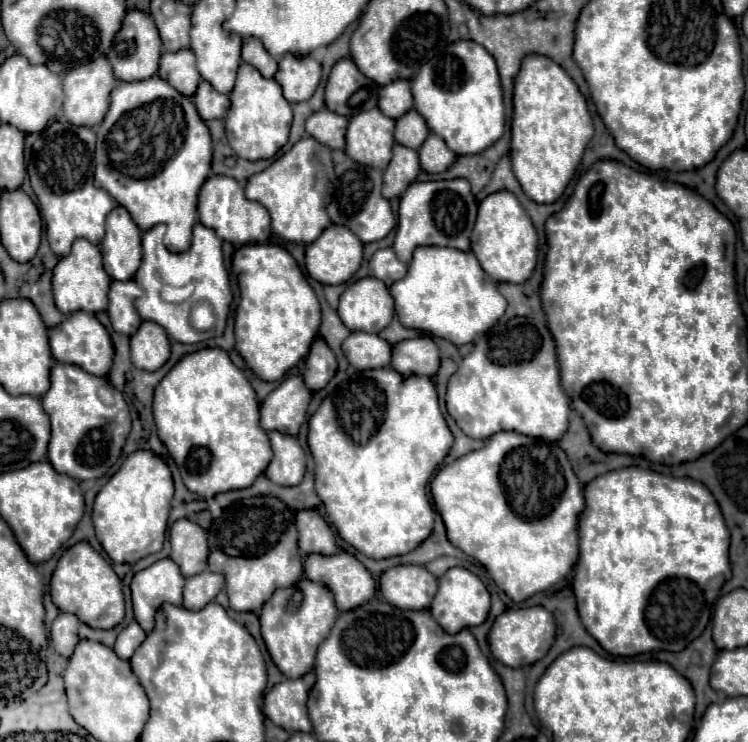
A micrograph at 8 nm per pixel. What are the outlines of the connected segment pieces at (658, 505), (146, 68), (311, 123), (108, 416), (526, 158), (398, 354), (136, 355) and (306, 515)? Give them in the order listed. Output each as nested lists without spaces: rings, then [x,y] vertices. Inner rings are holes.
[[[638,466],[610,470],[584,488],[586,510],[580,514],[580,558],[574,568],[574,598],[582,624],[614,656],[652,650],[684,650],[706,628],[724,582],[730,580],[730,532],[710,490],[690,478],[664,476]]]
[[[128,10],[126,18],[122,22],[122,28],[116,34],[116,38],[112,42],[112,48],[108,52],[108,60],[112,62],[114,76],[122,82],[134,82],[134,80],[150,78],[158,70],[160,56],[162,56],[160,36],[156,34],[156,24],[152,22],[150,14],[140,12],[140,10]]]
[[[322,108],[322,110],[314,112],[306,120],[306,132],[312,138],[316,138],[318,142],[324,142],[326,146],[330,146],[332,150],[344,148],[346,126],[348,126],[348,118],[336,114],[328,108]]]
[[[56,362],[50,370],[50,390],[42,396],[42,406],[52,422],[48,460],[56,472],[76,480],[104,476],[118,460],[130,432],[130,412],[122,394],[106,378],[92,376],[80,366]]]
[[[528,54],[514,78],[512,104],[512,172],[530,200],[540,204],[556,202],[572,180],[584,148],[594,134],[586,100],[576,82],[554,60],[540,54]]]
[[[420,336],[392,346],[392,368],[400,374],[434,376],[440,366],[440,352],[432,338]]]
[[[142,322],[138,332],[134,336],[130,336],[130,356],[132,356],[132,364],[136,368],[148,370],[148,372],[158,370],[170,358],[170,338],[164,332],[164,328],[156,322]]]
[[[298,510],[296,512],[296,528],[300,534],[298,548],[300,554],[334,554],[336,540],[332,534],[332,528],[326,524],[326,520],[316,510]]]

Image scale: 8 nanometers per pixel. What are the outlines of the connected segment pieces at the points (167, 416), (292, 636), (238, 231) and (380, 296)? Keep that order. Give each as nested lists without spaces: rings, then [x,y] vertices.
[[[202,348],[186,354],[170,368],[154,392],[154,422],[160,440],[166,444],[180,470],[184,486],[202,498],[212,498],[236,488],[248,488],[266,470],[272,458],[268,432],[260,426],[256,392],[222,348]]]
[[[298,580],[292,588],[280,588],[272,594],[272,598],[262,606],[260,624],[262,624],[262,638],[270,652],[272,662],[286,678],[300,678],[314,666],[314,656],[330,634],[336,622],[336,606],[332,602],[332,592],[326,586],[316,582]]]
[[[208,176],[198,194],[198,216],[204,226],[212,226],[222,240],[230,244],[266,242],[270,238],[270,214],[258,202],[244,196],[244,186],[228,176]]]
[[[368,276],[352,282],[342,292],[338,314],[348,330],[378,334],[384,326],[390,324],[394,302],[384,282]]]

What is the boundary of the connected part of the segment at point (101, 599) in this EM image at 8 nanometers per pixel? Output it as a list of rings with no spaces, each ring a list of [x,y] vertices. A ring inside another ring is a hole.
[[[78,542],[68,548],[56,564],[50,580],[52,602],[62,610],[76,614],[90,628],[114,628],[124,618],[122,584],[110,562],[106,562],[88,542]]]

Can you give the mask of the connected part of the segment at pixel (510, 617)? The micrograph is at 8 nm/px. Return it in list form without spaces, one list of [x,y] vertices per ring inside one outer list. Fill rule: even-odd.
[[[532,606],[532,608],[506,610],[504,614],[500,614],[492,624],[488,644],[496,660],[500,660],[510,668],[520,668],[544,658],[554,642],[554,636],[556,636],[556,622],[552,612],[548,612],[544,606]]]

